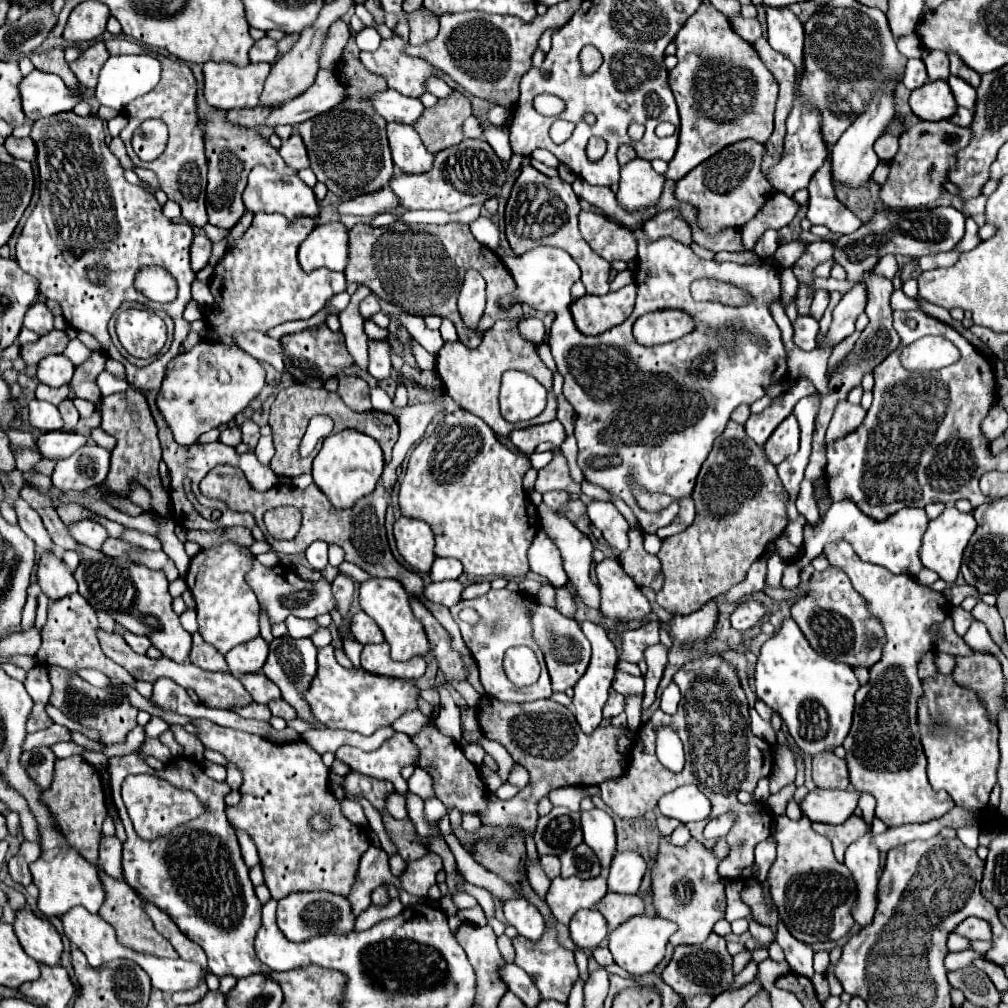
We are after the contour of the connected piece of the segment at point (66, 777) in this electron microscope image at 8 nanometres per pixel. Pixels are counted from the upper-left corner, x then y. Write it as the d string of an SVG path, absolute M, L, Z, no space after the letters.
M68 757L58 759L54 769L52 785L42 793L42 801L46 801L50 813L56 817L56 823L68 843L76 847L88 861L96 863L96 851L98 851L98 839L102 833L102 821L108 813L104 803L104 791L98 773L90 763L86 763L82 757Z

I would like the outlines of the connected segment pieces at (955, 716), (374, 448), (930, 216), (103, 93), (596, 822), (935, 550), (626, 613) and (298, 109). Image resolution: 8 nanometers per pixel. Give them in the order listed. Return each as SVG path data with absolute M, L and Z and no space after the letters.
M936 673L924 679L922 697L918 699L918 729L920 729L920 743L928 759L928 781L932 789L944 789L960 807L970 807L970 809L986 807L988 795L996 785L1000 749L998 749L998 727L988 719L986 709L980 703L978 695L970 689L960 687L952 679L952 675Z
M340 431L324 439L322 449L314 457L312 477L314 483L320 487L320 491L328 497L328 501L336 509L350 509L358 499L374 491L376 483L380 481L382 469L384 469L384 455L372 437L362 435L360 431Z
M934 207L924 211L880 211L858 231L840 237L834 245L834 259L846 269L846 281L858 283L870 273L878 259L884 255L906 255L920 259L922 255L936 255L952 251L954 245L964 237L966 217L954 207Z
M118 55L118 57L110 57L104 63L94 95L100 101L100 105L122 111L136 97L142 97L148 91L152 91L158 81L160 81L160 61L156 57L152 57L152 55Z
M602 809L584 811L582 831L584 831L584 843L598 855L602 873L606 873L610 869L612 857L616 855L616 835L612 817Z
M946 507L944 513L938 519L932 519L920 547L920 561L926 569L938 573L940 579L946 583L954 583L958 573L960 573L960 563L962 563L962 553L976 529L976 521L972 513L960 513L956 507Z
M606 557L596 565L596 577L602 595L602 613L622 625L630 621L644 621L652 613L650 601L640 587L626 575L618 559Z
M320 69L312 87L308 87L302 95L284 103L268 117L266 127L274 129L276 125L298 125L320 113L326 113L338 107L346 99L346 91L342 83L336 79L332 71Z

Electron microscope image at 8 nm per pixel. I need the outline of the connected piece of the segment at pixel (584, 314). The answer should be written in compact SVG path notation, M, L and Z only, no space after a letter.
M626 285L620 291L606 295L584 295L570 305L574 325L584 335L600 335L610 327L624 323L636 299L636 285Z

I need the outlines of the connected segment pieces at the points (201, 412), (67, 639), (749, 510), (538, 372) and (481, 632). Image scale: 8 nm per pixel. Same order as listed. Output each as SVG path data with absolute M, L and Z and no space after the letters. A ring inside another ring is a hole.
M202 341L168 363L156 405L166 425L172 429L174 439L180 445L194 445L202 433L232 421L250 405L262 387L264 369L252 355L240 347Z
M78 593L68 595L66 599L60 599L58 603L48 605L48 621L42 627L42 647L38 651L38 661L46 663L46 665L60 665L66 669L96 669L102 671L106 677L110 679L118 679L126 685L134 685L136 679L122 669L120 665L116 665L112 659L108 659L104 655L104 651L100 649L100 641L98 641L98 615L96 609Z
M730 421L724 433L714 441L714 449L698 473L692 491L696 505L694 523L682 533L662 541L658 559L664 585L656 595L658 605L672 615L690 615L726 593L732 585L744 581L750 565L762 557L768 543L776 541L786 529L788 497L776 467L766 459L764 447L758 447L744 433L742 425Z
M498 321L492 329L484 331L482 343L476 349L470 349L470 347L462 345L460 341L444 343L444 347L438 351L438 357L436 357L436 373L440 375L446 393L462 409L474 413L476 417L486 421L498 435L504 435L504 437L510 435L510 431L514 431L514 429L540 425L540 423L548 423L548 421L556 419L556 397L552 393L548 393L548 405L536 419L530 419L526 423L508 423L500 415L498 393L500 393L500 381L502 381L504 371L508 371L508 369L524 371L524 373L536 377L548 391L552 389L552 371L540 361L538 345L520 337L518 323L520 321Z
M490 589L486 595L482 597L476 597L476 599L470 599L470 601L460 601L458 605L454 605L450 609L454 621L458 623L460 631L462 631L462 639L466 643L472 657L476 659L478 667L480 667L480 681L484 685L484 689L494 695L496 699L502 699L502 701L514 701L514 703L524 703L524 701L536 701L536 699L546 699L552 695L552 687L550 687L550 677L548 677L548 669L544 667L544 657L542 653L538 651L538 645L534 643L532 639L532 631L530 631L530 609L528 609L528 601L526 601L526 595L522 593L512 593L508 589L500 589L500 591L494 591ZM464 607L474 607L482 621L478 625L468 625L468 623L460 623L460 617L458 613L464 609ZM514 645L526 645L530 647L540 665L542 665L542 675L538 679L538 683L534 683L532 687L522 687L520 691L516 689L516 685L506 677L504 669L502 669L502 657L506 653L508 647L514 647Z

